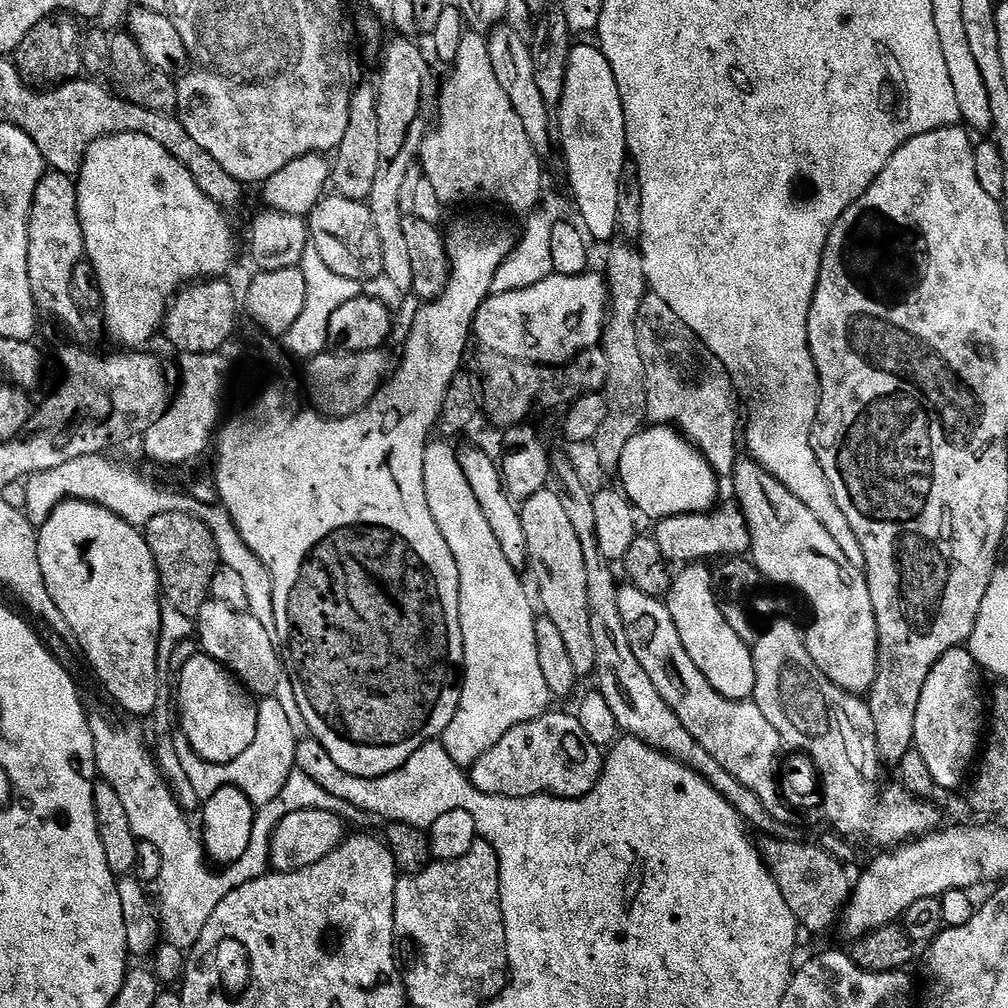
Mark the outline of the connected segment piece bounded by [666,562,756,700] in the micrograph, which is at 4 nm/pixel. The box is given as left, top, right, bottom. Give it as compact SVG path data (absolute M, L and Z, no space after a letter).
M697 562L675 573L671 581L671 587L666 593L666 603L670 610L670 618L674 618L674 626L678 626L678 635L682 638L682 646L686 646L686 654L694 658L694 666L706 674L706 682L718 690L728 700L752 700L756 694L756 671L754 670L754 658L752 649L722 618L722 610L718 603L718 592L714 587L714 576L711 571L707 572L703 563Z

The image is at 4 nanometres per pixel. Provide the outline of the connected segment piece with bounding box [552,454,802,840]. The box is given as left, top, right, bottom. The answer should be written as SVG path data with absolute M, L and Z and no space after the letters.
M558 454L552 456L552 471L555 479L560 479L559 487L566 497L564 505L566 514L570 517L570 522L574 526L574 534L578 534L578 542L582 542L582 558L586 558L586 594L590 602L590 631L594 637L594 654L596 655L596 670L594 680L597 680L598 691L606 698L606 703L610 705L614 718L617 719L617 726L621 733L627 734L633 740L641 740L643 744L648 744L651 748L656 748L659 752L664 752L667 756L684 764L688 768L693 768L698 775L718 794L738 810L738 814L743 818L749 829L765 832L765 837L773 840L798 840L801 839L801 829L795 824L778 822L770 810L762 803L762 798L754 794L754 790L742 786L730 770L723 768L718 762L718 758L711 756L702 745L678 722L678 714L666 706L662 694L654 690L654 682L650 682L646 670L642 670L638 658L634 658L634 650L630 650L630 638L626 638L626 625L622 623L622 613L618 611L618 594L621 585L616 584L616 572L613 561L607 560L598 550L598 534L594 530L594 502L593 493L588 492L584 485L584 480L580 477L580 472L564 456Z

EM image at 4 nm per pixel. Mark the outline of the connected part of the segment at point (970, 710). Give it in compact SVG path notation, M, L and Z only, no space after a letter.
M961 646L942 654L942 658L934 662L934 670L930 670L926 686L922 686L922 698L918 698L918 714L914 718L914 748L918 754L922 754L937 789L958 787L963 782L968 767L970 772L977 759L978 749L982 744L982 733L985 731L984 716L986 720L986 692L984 696L983 679L985 680L985 677L980 665L968 652L967 647Z

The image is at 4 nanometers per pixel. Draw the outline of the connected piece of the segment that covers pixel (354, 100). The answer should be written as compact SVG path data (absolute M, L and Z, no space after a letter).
M368 84L353 87L350 98L350 123L346 134L336 147L334 159L330 164L330 184L335 195L351 200L367 201L374 187L374 177L378 171L378 98L377 89Z

